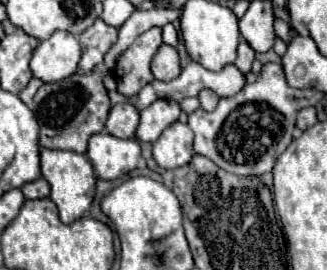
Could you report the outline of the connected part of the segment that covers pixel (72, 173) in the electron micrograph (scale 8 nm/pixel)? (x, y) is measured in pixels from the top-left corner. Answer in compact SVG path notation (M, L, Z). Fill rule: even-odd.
M41 150L41 172L43 178L51 186L51 200L59 208L59 218L63 224L71 224L81 218L93 202L95 196L95 172L85 154L77 154L71 150Z

